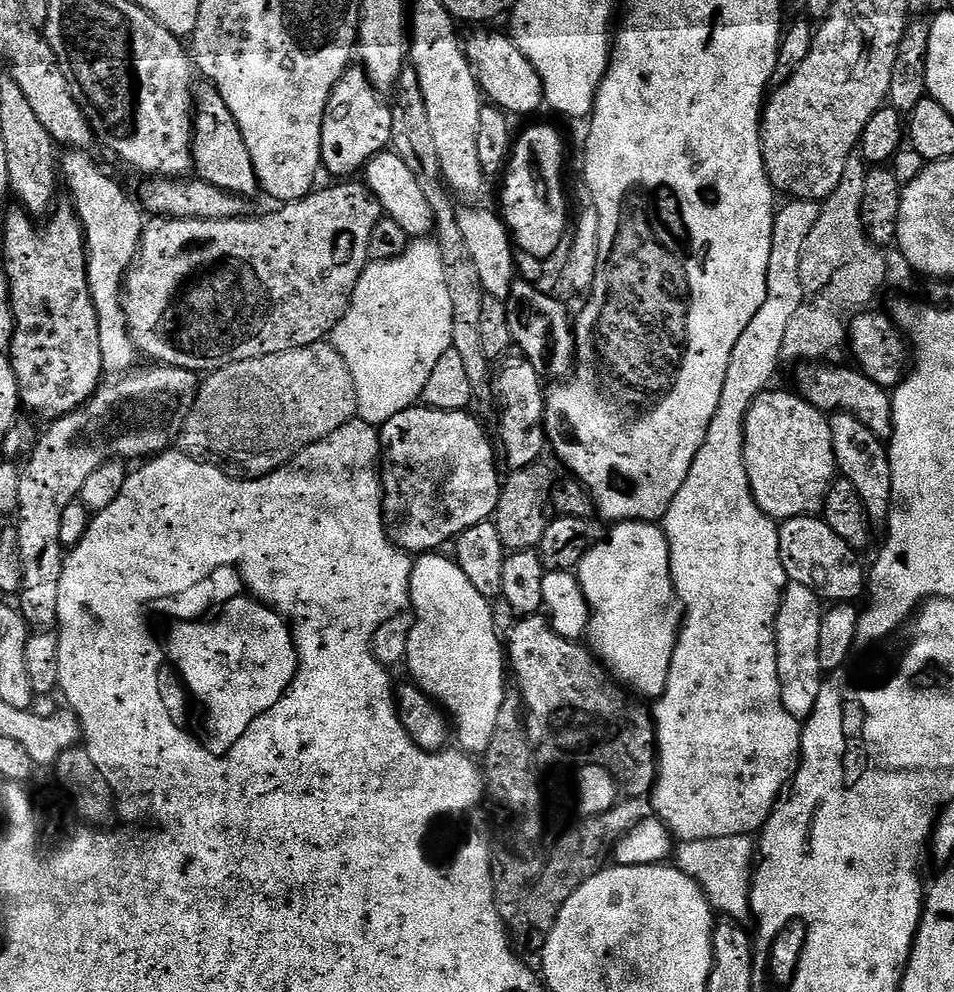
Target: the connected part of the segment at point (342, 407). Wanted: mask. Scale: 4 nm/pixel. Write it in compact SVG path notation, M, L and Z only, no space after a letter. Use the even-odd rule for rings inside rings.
M331 342L302 346L282 354L234 362L203 377L196 404L180 431L179 451L212 464L235 480L260 480L284 468L314 442L353 423L357 415L354 379L350 368Z

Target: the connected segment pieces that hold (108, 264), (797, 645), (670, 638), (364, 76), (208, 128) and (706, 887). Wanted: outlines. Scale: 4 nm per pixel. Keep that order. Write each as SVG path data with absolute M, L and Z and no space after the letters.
M68 150L63 153L62 156L62 174L66 179L66 188L68 184L68 188L72 191L72 200L71 203L74 205L77 215L80 217L80 223L84 225L84 238L86 241L86 247L88 250L88 285L90 286L90 290L92 291L92 301L94 302L94 308L96 313L98 314L98 342L102 346L102 362L104 363L105 369L112 370L112 368L124 368L120 370L132 370L137 367L138 361L138 353L136 350L136 344L132 340L131 334L128 332L128 323L126 322L126 318L124 317L124 306L122 303L121 292L124 287L124 281L126 279L126 273L129 267L136 263L136 256L140 252L140 239L144 237L144 225L146 223L146 213L141 207L139 203L135 199L132 200L130 197L124 193L124 188L119 184L118 181L115 180L112 176L107 176L106 173L103 172L102 169L99 168L98 165L95 164L94 161L88 157L89 153L84 150Z
M787 583L780 596L780 609L776 615L776 650L778 682L781 684L781 704L794 719L807 721L818 702L818 694L822 683L822 669L818 658L818 634L822 634L822 618L826 611L822 598L810 586Z
M620 522L613 528L616 529L609 534L608 540L602 541L601 544L599 541L599 543L592 547L586 554L586 558L582 558L578 569L578 579L584 591L584 597L588 603L588 611L590 613L586 640L589 640L587 643L590 645L591 651L598 657L600 663L604 665L605 669L607 669L625 689L631 690L637 697L652 696L651 698L658 698L666 690L666 682L670 674L670 662L674 658L676 640L680 636L680 626L682 623L680 597L677 596L676 587L672 584L672 567L670 566L668 539L664 537L663 527L657 526L652 522Z
M349 66L349 68L342 74L342 78L338 82L338 86L334 86L330 102L326 106L326 114L322 122L322 154L320 155L320 162L325 173L336 176L332 178L352 178L355 172L363 173L367 169L369 162L371 162L378 153L385 151L392 143L392 104L372 85L368 73L360 66Z
M212 83L199 85L194 96L194 104L198 111L194 116L194 135L192 137L192 158L194 172L197 177L224 192L232 192L236 196L252 198L255 192L261 191L260 179L250 158L250 150L246 150L246 138L242 138L242 130L230 114L230 106L222 98L222 94Z
M729 836L727 840L685 840L675 849L674 864L704 891L717 913L744 922L750 916L750 885L757 856L758 844L752 836Z

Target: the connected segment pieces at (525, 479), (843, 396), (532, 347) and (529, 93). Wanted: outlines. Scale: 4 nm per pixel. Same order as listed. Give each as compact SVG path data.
M540 462L511 471L509 478L507 476L503 481L493 521L507 553L531 551L539 547L545 534L550 519L551 490L555 487L556 478L543 464Z
M804 362L799 365L800 368L796 372L795 391L803 396L809 404L820 409L825 414L835 414L838 412L849 412L850 415L856 416L858 422L862 422L862 426L866 426L869 430L881 440L881 442L891 441L892 438L892 397L889 389L878 386L870 377L865 376L863 372L852 368L839 368L836 364L828 364L832 362Z
M523 278L517 279L512 285L508 310L512 342L517 349L520 347L519 355L540 371L541 377L564 378L573 371L576 360L576 333L574 316L573 313L568 313L568 309L570 308L567 303L556 300L547 291L529 284Z
M476 32L467 37L466 51L468 60L476 71L476 79L482 89L483 95L488 96L493 105L499 106L505 112L516 116L528 116L536 112L545 103L544 81L535 65L530 62L526 54L516 45L511 35L500 32Z

